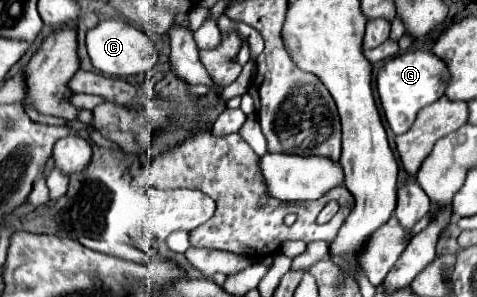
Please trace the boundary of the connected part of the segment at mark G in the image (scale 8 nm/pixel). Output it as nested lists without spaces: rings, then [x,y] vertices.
[[[410,50],[410,52],[396,54],[394,58],[386,60],[378,68],[376,90],[378,90],[378,98],[382,104],[386,122],[392,128],[392,132],[394,134],[408,132],[416,120],[416,114],[424,106],[428,106],[444,96],[448,78],[450,78],[450,74],[448,74],[446,64],[438,56],[434,56],[432,52],[426,52],[426,50]]]

